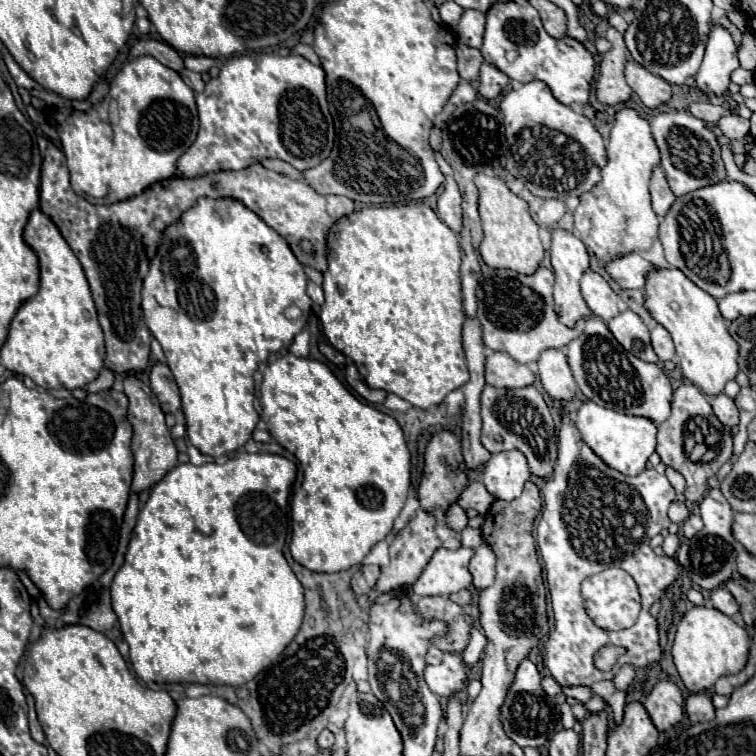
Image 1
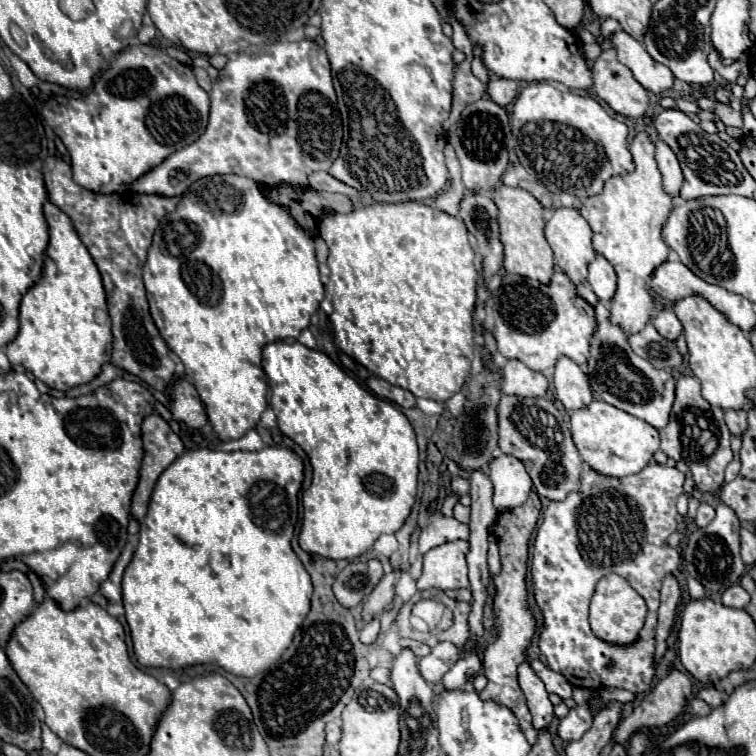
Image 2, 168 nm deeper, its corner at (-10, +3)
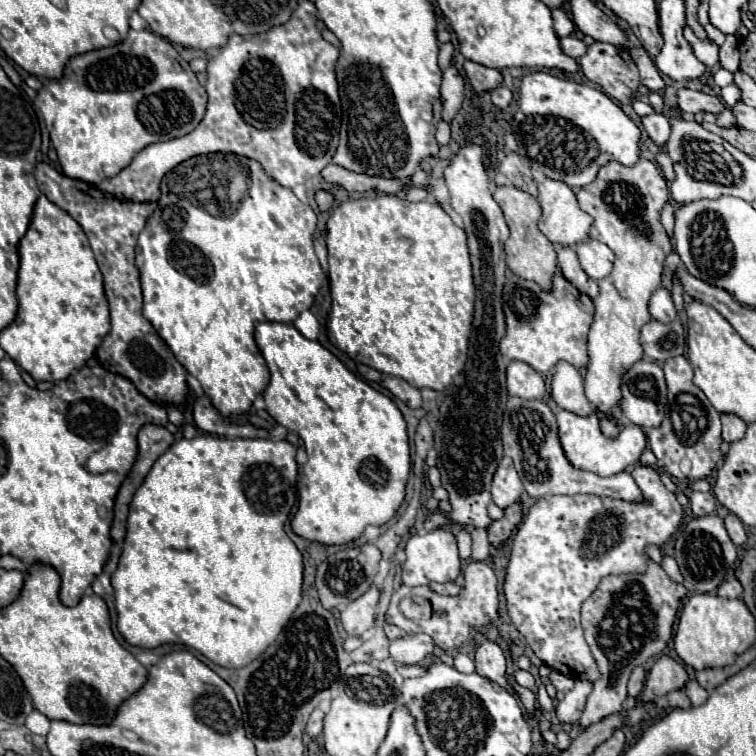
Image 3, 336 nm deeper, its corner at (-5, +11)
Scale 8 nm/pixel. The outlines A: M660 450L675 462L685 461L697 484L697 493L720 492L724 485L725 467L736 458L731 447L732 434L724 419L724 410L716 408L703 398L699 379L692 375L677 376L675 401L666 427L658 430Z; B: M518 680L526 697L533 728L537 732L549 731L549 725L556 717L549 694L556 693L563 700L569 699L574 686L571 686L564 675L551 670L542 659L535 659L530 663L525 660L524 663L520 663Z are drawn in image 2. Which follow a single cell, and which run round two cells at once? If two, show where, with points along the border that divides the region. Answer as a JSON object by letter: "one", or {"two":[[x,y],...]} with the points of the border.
{"A":"one","B":{"two":[[530,662],[530,666],[549,693]]}}

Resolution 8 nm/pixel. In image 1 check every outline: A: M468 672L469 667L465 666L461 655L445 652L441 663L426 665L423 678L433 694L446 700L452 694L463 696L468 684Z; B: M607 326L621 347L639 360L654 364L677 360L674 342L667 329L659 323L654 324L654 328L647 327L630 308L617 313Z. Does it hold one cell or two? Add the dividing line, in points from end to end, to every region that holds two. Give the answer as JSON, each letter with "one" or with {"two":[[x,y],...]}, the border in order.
{"A":"one","B":{"two":[[650,328],[649,339],[652,350],[660,362]]}}

